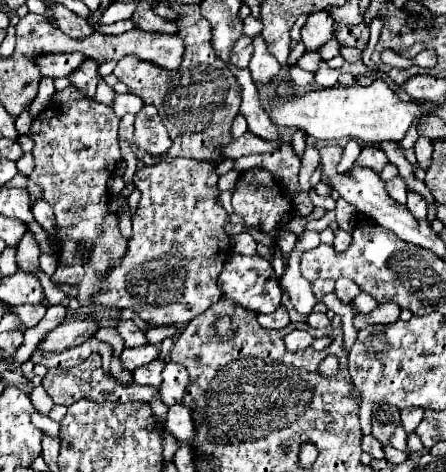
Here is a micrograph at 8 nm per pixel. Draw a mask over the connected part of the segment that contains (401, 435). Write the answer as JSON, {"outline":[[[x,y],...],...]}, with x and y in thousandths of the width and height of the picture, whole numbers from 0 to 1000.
{"outline":[[[892,903],[892,911],[883,911],[883,924],[879,924],[879,945],[897,958],[910,958],[919,962],[919,949],[915,949],[915,936],[910,936],[910,915],[901,903]]]}

